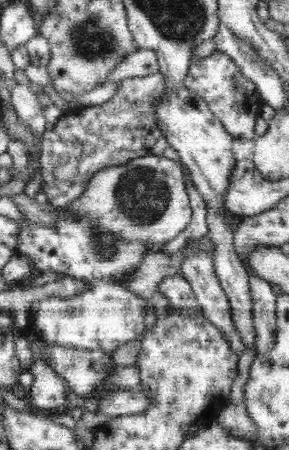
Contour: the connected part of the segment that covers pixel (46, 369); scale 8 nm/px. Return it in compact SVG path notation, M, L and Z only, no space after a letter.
M35 359L32 367L26 369L33 374L34 381L28 388L28 402L35 409L50 409L54 412L62 412L69 403L65 393L67 381L58 375L56 371L42 359Z

